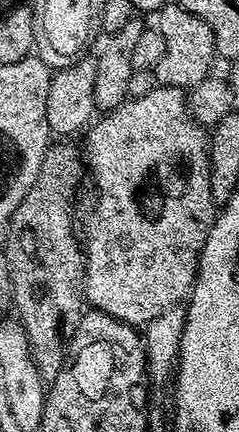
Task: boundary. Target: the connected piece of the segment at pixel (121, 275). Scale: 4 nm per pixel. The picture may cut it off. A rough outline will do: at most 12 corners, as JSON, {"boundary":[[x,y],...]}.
{"boundary":[[180,87],[88,128],[83,299],[130,325],[197,280],[210,136]]}

